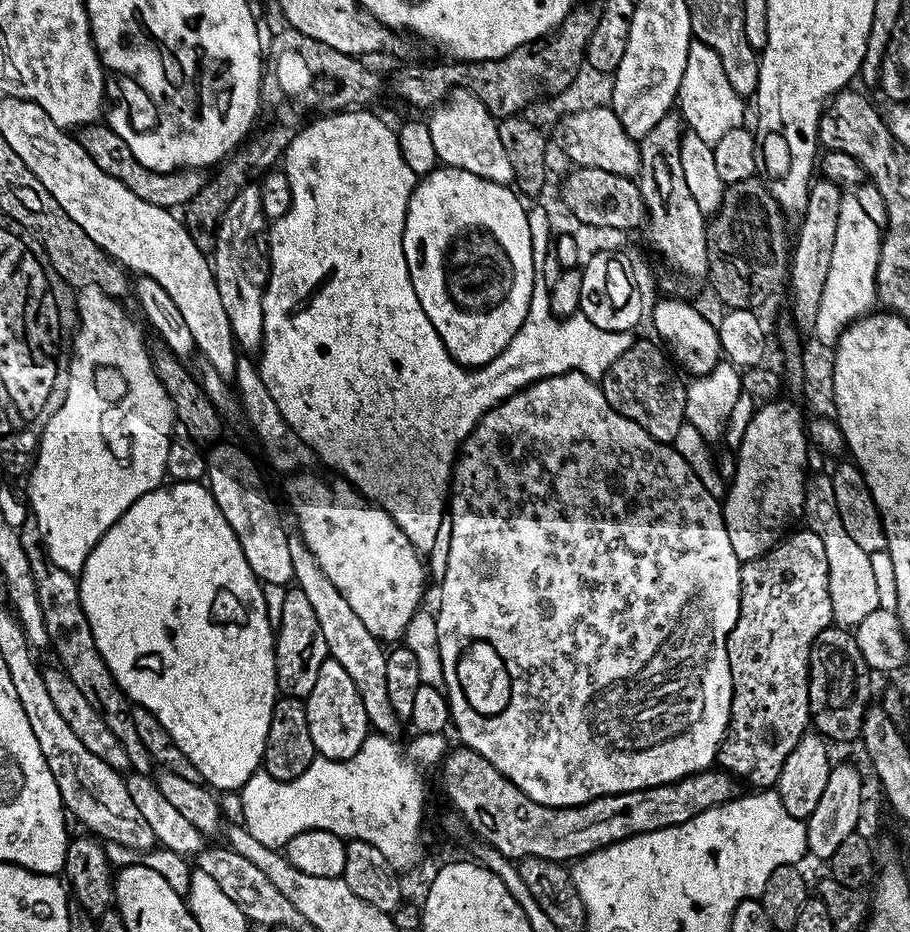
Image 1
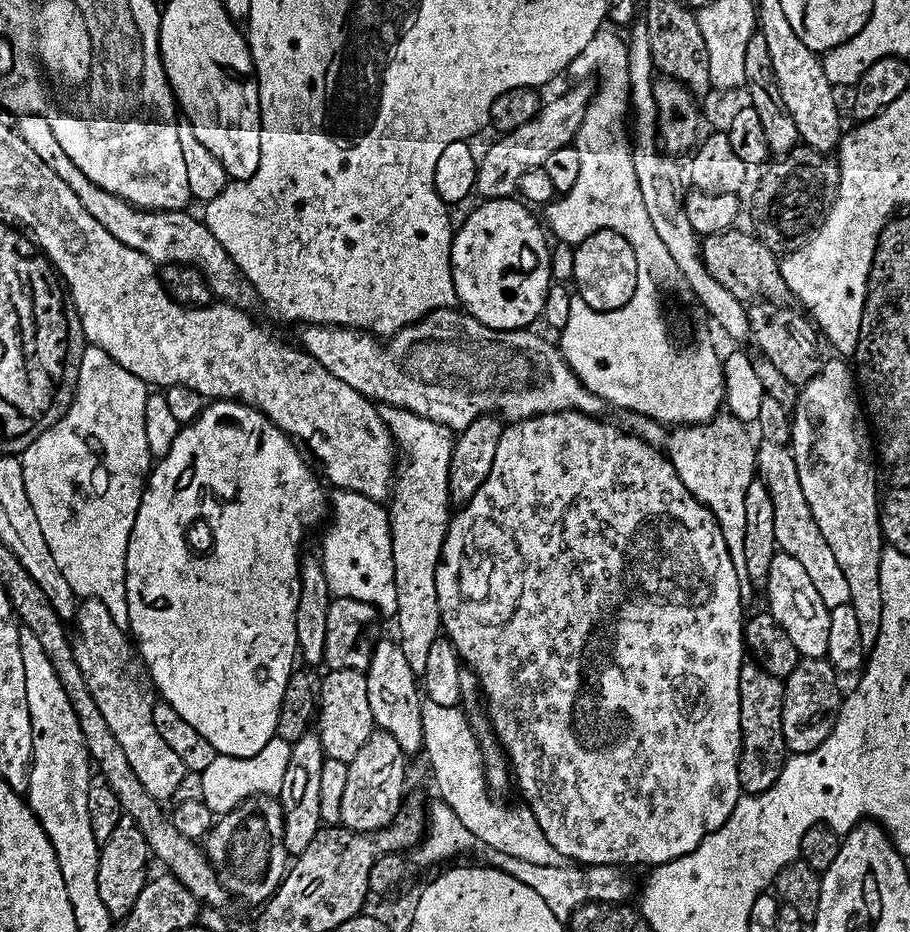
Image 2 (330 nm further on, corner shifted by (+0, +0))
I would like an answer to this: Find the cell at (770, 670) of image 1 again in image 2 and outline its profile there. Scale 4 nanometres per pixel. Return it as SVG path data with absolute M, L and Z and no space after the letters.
M746 662L740 668L740 765L738 778L744 794L770 790L778 782L786 759L784 735L782 734L782 702L784 680L771 676L755 662Z

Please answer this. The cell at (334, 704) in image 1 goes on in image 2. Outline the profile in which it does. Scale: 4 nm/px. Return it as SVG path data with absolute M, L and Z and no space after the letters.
M334 668L318 684L318 735L327 758L349 764L358 758L358 750L366 746L366 738L374 731L375 718L370 712L365 673L349 668Z

